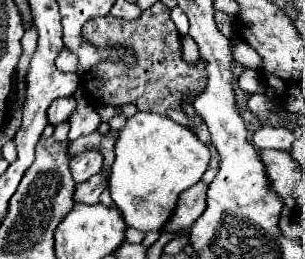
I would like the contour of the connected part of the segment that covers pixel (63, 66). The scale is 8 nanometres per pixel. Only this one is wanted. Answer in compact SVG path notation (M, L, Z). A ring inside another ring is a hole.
M63 48L63 50L59 52L55 64L57 64L57 68L59 68L61 72L77 72L77 64L79 64L79 62L77 62L77 56L75 56L73 52L69 52L69 48Z

